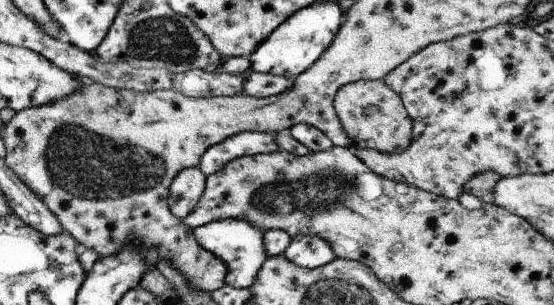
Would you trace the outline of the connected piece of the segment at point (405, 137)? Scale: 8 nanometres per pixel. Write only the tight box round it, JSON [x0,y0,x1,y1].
[334,79,412,154]

